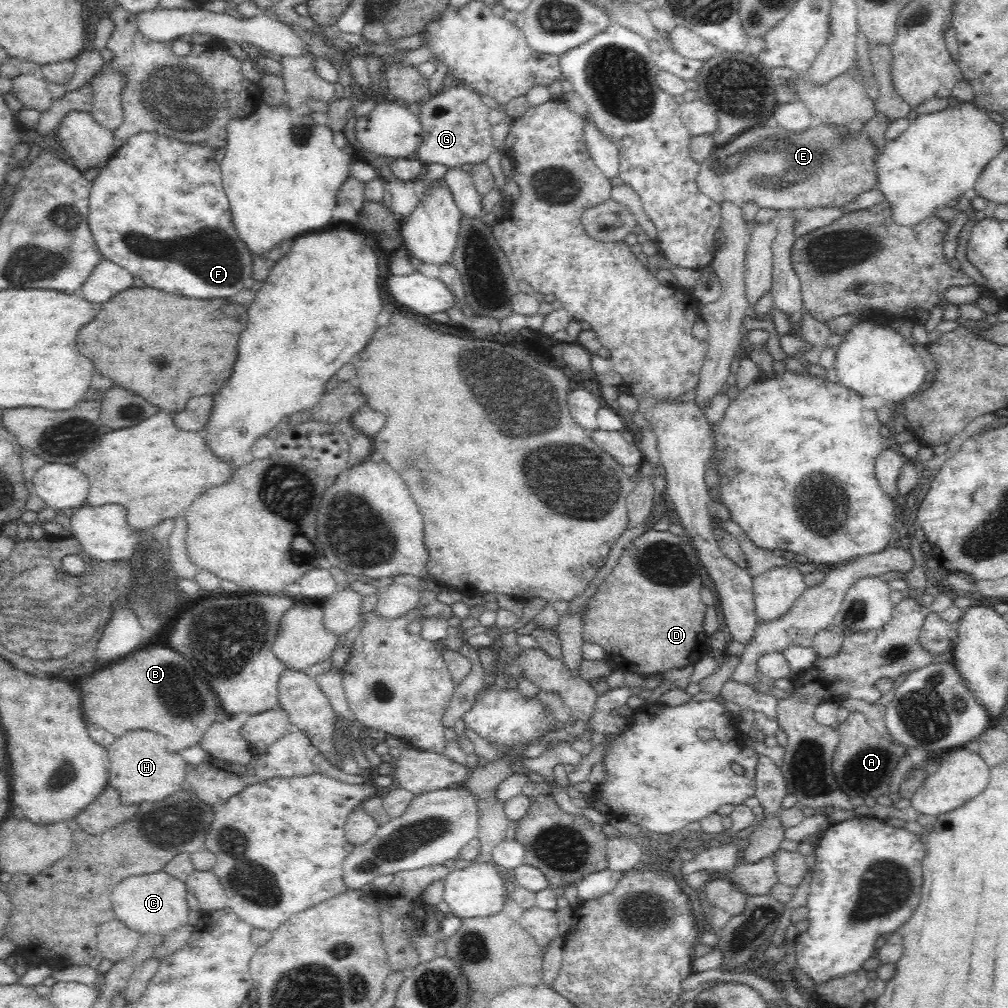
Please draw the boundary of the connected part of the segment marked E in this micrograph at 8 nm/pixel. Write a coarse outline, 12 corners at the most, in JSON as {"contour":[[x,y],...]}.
{"contour":[[750,127],[699,163],[720,205],[841,208],[877,183],[867,133]]}

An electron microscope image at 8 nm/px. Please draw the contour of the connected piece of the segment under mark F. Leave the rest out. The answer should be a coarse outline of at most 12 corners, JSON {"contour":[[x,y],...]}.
{"contour":[[156,131],[91,181],[103,258],[235,298],[252,253],[215,150]]}

